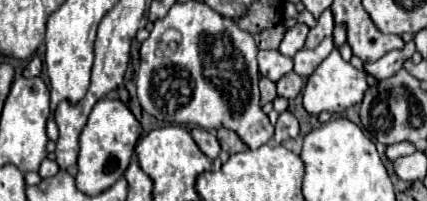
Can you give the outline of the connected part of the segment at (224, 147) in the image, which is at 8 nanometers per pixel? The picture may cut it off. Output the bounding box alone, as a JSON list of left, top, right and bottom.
[213,130,247,170]

